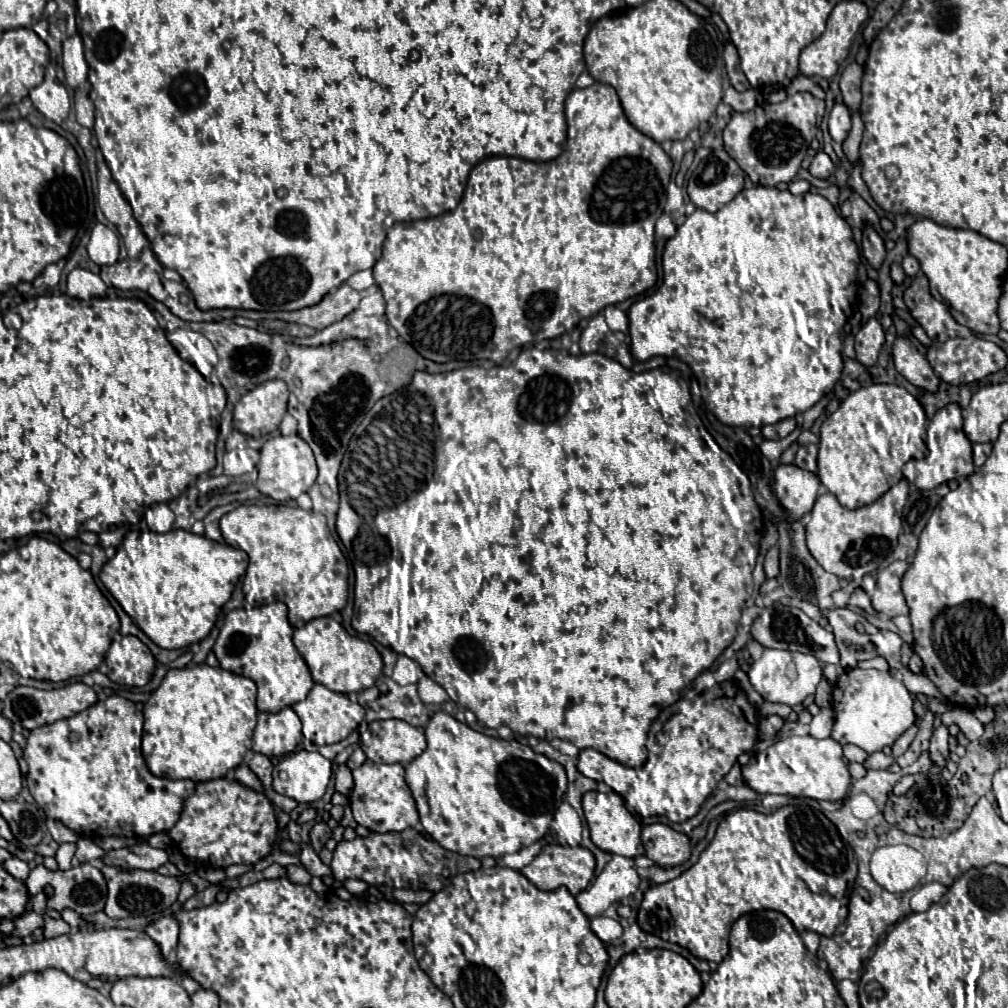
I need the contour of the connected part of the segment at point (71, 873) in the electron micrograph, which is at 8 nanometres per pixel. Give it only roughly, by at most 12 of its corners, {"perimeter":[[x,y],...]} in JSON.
{"perimeter":[[90,863],[68,871],[36,865],[30,895],[54,889],[48,907],[94,915],[104,909],[106,881]]}

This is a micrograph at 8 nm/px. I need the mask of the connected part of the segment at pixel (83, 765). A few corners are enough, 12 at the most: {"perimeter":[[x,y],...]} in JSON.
{"perimeter":[[112,695],[28,735],[28,789],[80,837],[148,837],[194,783],[154,777]]}

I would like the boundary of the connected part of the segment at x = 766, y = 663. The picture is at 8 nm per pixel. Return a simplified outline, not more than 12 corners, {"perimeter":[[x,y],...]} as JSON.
{"perimeter":[[764,649],[748,671],[770,703],[798,705],[822,679],[814,655]]}

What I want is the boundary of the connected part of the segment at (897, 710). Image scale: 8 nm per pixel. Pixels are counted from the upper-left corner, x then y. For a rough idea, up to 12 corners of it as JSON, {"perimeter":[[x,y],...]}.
{"perimeter":[[848,669],[832,691],[840,745],[892,747],[914,701],[892,671]]}

